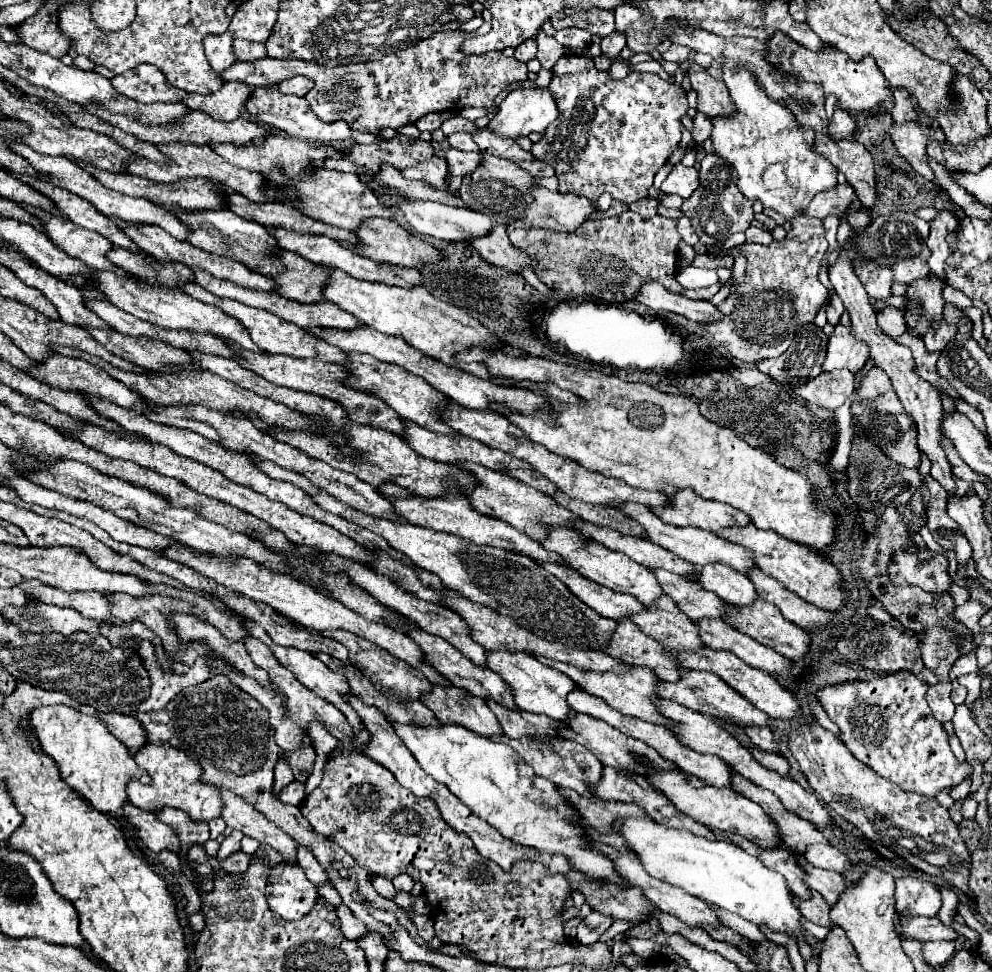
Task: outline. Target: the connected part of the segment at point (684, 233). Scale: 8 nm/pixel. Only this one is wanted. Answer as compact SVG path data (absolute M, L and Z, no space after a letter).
M682 216L682 218L678 220L678 232L680 232L682 240L686 240L690 246L694 246L694 244L698 242L698 236L696 236L696 232L694 232L688 216Z

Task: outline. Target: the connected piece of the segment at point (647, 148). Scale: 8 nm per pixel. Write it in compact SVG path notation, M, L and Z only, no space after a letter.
M562 56L554 66L550 90L556 98L560 114L556 122L548 126L542 140L532 144L530 152L534 158L548 162L556 170L558 192L584 196L590 202L596 202L604 192L624 204L646 198L656 172L666 164L682 138L680 124L688 110L686 92L676 84L664 82L652 72L630 70L624 80L612 80L608 72L596 70L594 62L584 56Z

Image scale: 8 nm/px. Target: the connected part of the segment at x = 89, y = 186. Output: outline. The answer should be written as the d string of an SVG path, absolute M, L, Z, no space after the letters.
M6 140L8 142L8 148L18 152L18 156L26 158L34 170L40 174L42 180L50 182L50 184L56 184L56 186L62 186L64 190L70 190L72 194L78 194L80 198L88 200L90 204L94 204L102 214L108 214L108 216L118 216L118 218L124 218L128 222L144 222L144 224L154 224L154 226L160 226L164 228L166 232L170 232L174 238L178 240L186 240L188 238L188 228L184 222L180 222L174 214L166 212L164 208L158 208L156 204L152 202L146 202L144 198L130 198L126 194L118 194L106 186L102 186L94 176L90 176L88 172L84 172L82 168L78 168L72 160L68 158L62 158L62 156L44 156L44 154L38 154L34 152L32 148L28 148L26 144L18 142L18 140Z

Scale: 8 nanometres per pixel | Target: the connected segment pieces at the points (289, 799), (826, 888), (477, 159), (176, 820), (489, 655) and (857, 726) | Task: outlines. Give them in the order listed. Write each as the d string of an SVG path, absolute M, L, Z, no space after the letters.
M292 782L290 786L286 786L282 792L280 792L280 800L284 802L284 804L294 804L294 806L298 806L302 800L304 800L304 782Z
M794 854L794 856L802 862L802 868L806 868L806 886L810 886L812 890L820 892L822 898L830 906L834 906L836 900L840 898L840 894L844 892L844 888L850 886L850 882L846 882L838 872L830 872L830 870L822 870L822 868L810 866L804 860L804 854Z
M448 150L446 154L446 162L448 162L448 184L452 190L458 190L462 184L462 178L466 174L470 174L470 170L474 170L480 162L482 162L482 154L480 152L462 152L462 150Z
M162 808L160 812L156 812L156 816L162 822L166 822L168 826L174 826L174 830L182 842L182 850L190 848L192 844L204 844L208 840L206 836L210 836L206 822L192 822L188 818L188 814L184 814L182 810Z
M506 648L486 650L486 666L490 670L494 670L510 686L518 708L522 708L526 712L534 712L534 714L546 714L556 722L564 722L568 718L568 714L572 712L566 706L566 694L576 686L576 682L572 682L566 674L560 674L558 670L544 666L530 654L520 652L520 650L510 652Z
M902 670L872 680L856 678L836 686L824 686L816 690L816 698L830 716L830 720L840 728L840 740L862 764L870 766L880 776L896 782L904 792L920 792L924 796L936 796L938 792L970 778L972 766L968 762L958 762L956 756L952 754L944 726L930 714L930 706L926 702L926 690L928 690L926 682L918 680L912 672Z

